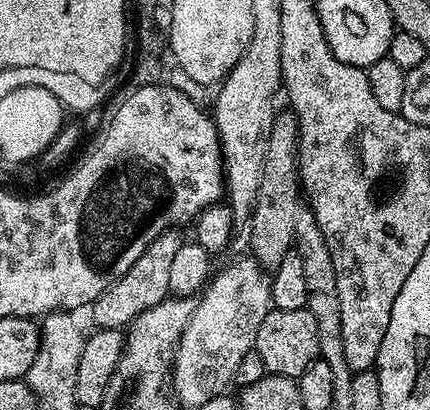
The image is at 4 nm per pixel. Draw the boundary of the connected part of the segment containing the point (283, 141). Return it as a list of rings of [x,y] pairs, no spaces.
[[[289,110],[275,111],[268,150],[264,154],[264,174],[260,177],[260,191],[250,219],[249,255],[259,266],[272,270],[284,262],[294,247],[296,214],[300,207],[300,173],[298,170],[298,119]]]

